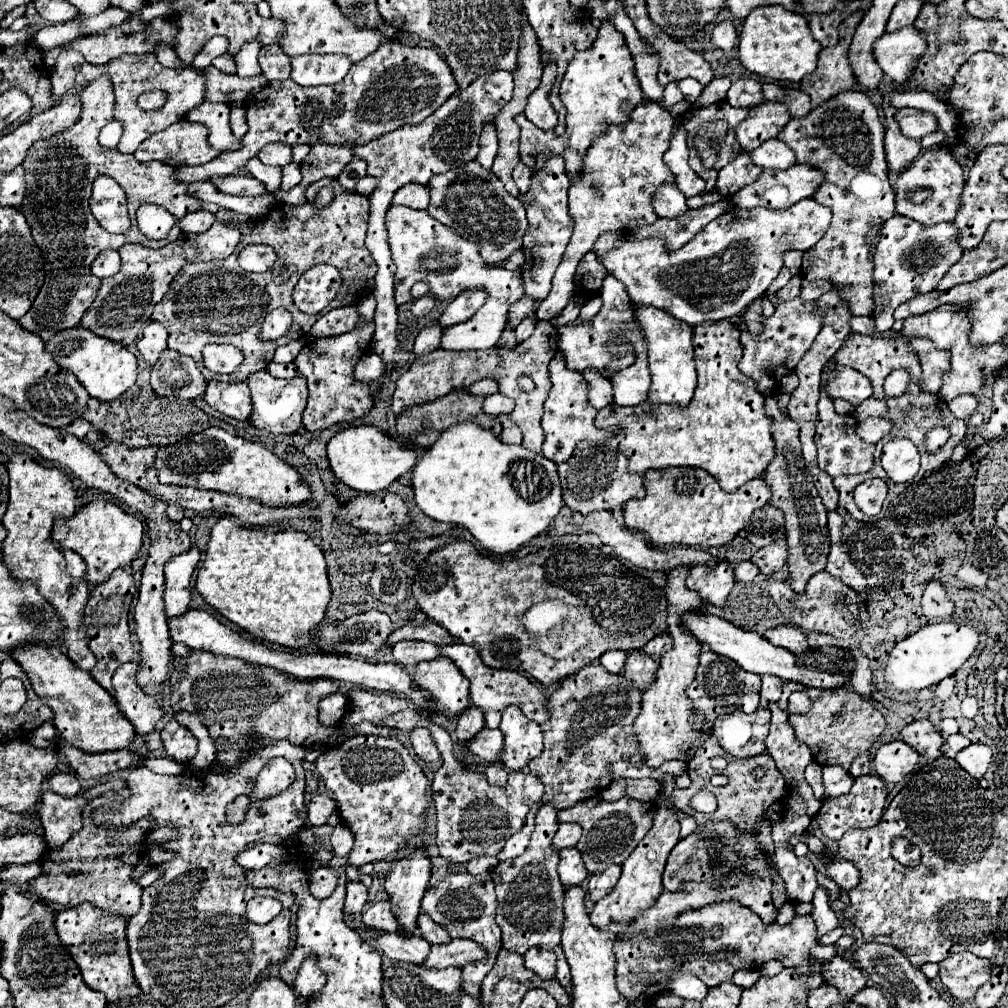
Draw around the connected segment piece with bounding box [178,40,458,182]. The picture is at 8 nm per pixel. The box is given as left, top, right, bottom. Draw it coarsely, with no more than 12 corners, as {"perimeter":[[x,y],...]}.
{"perimeter":[[398,40],[334,88],[270,82],[242,148],[178,170],[230,176],[266,144],[366,144],[454,92],[444,58]]}

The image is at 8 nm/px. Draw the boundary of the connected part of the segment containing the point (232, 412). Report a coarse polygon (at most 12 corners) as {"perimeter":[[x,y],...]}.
{"perimeter":[[210,380],[204,400],[218,412],[248,420],[250,388]]}

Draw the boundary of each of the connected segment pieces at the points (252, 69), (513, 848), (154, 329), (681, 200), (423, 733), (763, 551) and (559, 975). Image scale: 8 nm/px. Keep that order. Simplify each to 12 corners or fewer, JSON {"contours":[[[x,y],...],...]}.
{"contours":[[[252,42],[236,54],[236,74],[256,76],[260,46]],[[538,806],[528,812],[524,828],[510,836],[498,860],[516,858],[526,850],[534,832]],[[150,320],[138,340],[138,352],[154,364],[166,350],[164,324]],[[678,186],[656,192],[656,214],[678,218],[688,212]],[[426,728],[410,732],[415,754],[426,762],[440,760],[440,752]],[[786,540],[760,548],[750,562],[774,574],[786,562]],[[560,946],[554,948],[556,954],[556,980],[564,982],[570,990],[570,968],[564,960]]]}

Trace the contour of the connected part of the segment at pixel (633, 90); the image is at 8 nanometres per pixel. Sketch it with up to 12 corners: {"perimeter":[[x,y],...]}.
{"perimeter":[[604,22],[560,84],[566,134],[524,114],[520,156],[564,156],[570,180],[608,124],[642,100],[624,36]]}

